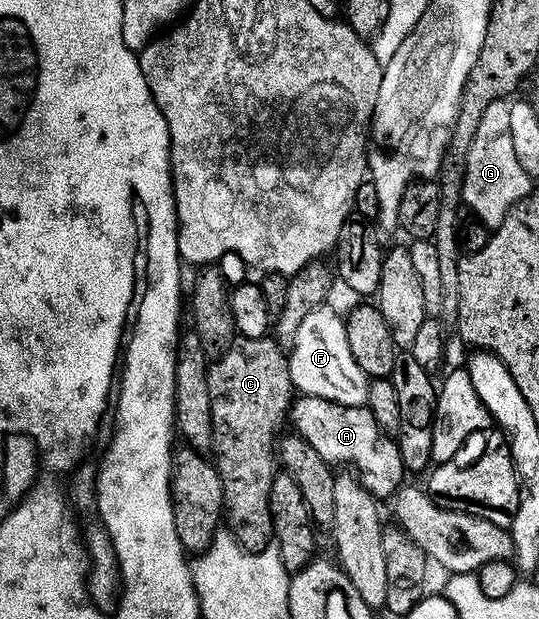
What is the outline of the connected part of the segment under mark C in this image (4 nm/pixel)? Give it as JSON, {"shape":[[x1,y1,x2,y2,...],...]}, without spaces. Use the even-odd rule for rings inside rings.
{"shape":[[237,334,228,352,207,365,205,379,209,414,212,416,212,460,220,478,226,478,226,484,221,486,238,482,238,474,242,474,242,482,246,482,250,474,258,474,258,470,250,470,250,466,262,466,262,478,266,478,266,474,278,474,277,440,285,431,284,424,286,422,287,425,296,391,291,380,289,357,275,337,267,334,260,338,248,338]]}

